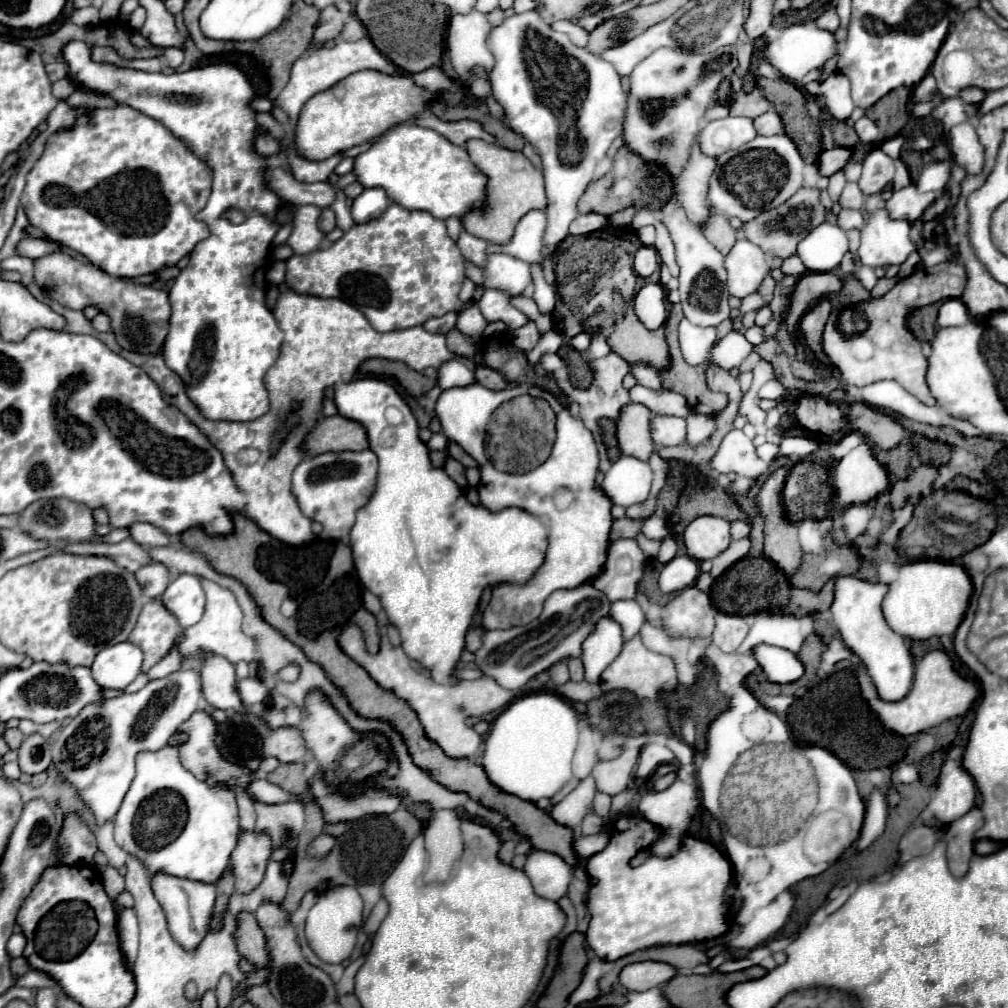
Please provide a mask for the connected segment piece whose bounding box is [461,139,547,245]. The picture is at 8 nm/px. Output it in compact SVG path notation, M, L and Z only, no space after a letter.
M469 139L465 149L477 169L487 177L487 199L481 209L469 211L461 221L467 233L477 235L491 243L509 243L517 221L531 209L545 209L545 185L543 173L531 165L531 161L521 151L509 151L479 139Z

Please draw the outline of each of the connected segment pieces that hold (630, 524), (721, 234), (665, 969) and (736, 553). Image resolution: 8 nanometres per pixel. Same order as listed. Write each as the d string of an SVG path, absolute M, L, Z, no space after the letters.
M621 517L621 519L613 519L613 525L611 525L611 531L609 531L609 539L621 539L621 537L635 537L639 531L641 531L641 523L643 521L631 521L627 517Z
M713 211L711 217L707 219L707 223L703 225L703 235L723 253L727 255L731 251L731 247L735 245L737 241L737 235L735 235L735 229L729 225L729 219L723 217L721 213Z
M643 961L623 967L619 973L619 981L629 991L647 991L651 987L659 987L667 983L671 977L675 977L675 973L677 973L675 967L667 963Z
M749 539L731 541L731 545L729 545L721 555L717 555L717 557L711 561L713 567L711 567L709 575L711 575L711 577L719 577L719 575L721 575L725 569L729 569L735 561L743 559L743 557L749 553L749 547L751 547L751 541L749 541Z

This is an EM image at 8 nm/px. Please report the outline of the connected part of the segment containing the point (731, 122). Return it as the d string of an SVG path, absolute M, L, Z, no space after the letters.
M727 115L723 119L705 123L697 133L701 153L709 157L717 157L719 153L739 149L751 139L755 139L755 127L749 117Z

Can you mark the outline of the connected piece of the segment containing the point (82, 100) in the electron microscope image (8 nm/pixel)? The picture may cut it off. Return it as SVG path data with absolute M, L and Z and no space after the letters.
M75 91L75 93L71 93L67 99L65 99L65 103L67 105L71 105L71 107L93 107L93 105L99 105L99 107L115 107L115 105L121 105L121 103L117 103L117 101L113 101L113 99L103 99L103 97L99 97L99 95L93 95L93 93L87 93L87 91Z

